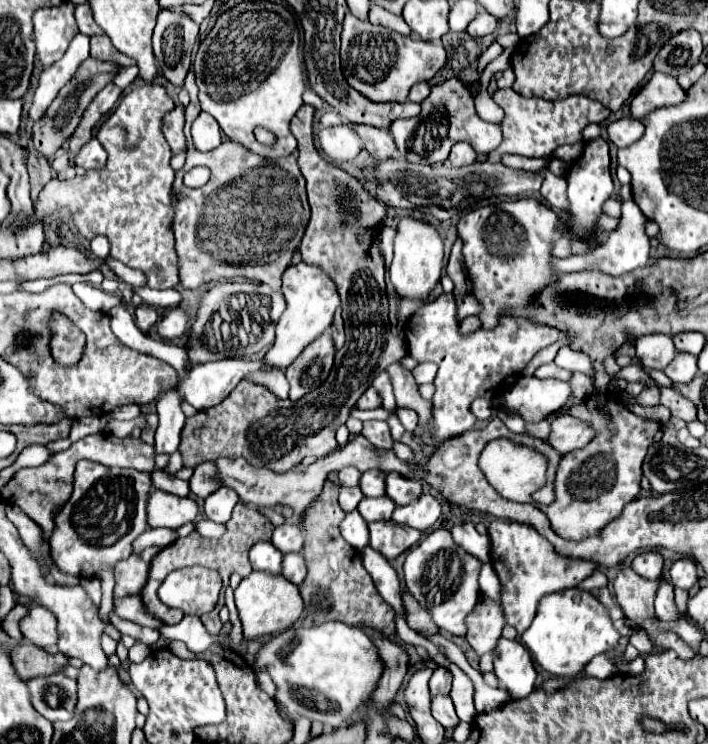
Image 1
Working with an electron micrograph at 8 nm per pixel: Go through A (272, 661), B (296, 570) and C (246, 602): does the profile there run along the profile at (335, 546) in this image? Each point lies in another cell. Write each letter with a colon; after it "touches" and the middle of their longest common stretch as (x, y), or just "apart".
A: touches (342, 622)
B: touches (306, 567)
C: touches (301, 599)

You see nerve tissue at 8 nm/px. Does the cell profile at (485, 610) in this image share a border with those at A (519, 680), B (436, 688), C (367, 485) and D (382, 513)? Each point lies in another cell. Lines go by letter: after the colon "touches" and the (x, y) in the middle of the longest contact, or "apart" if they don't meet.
A: touches (495, 644)
B: apart
C: apart
D: apart

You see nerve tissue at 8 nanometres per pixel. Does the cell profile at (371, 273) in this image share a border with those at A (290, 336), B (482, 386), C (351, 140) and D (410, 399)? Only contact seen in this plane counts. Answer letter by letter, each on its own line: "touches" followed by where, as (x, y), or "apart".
A: touches (327, 275)
B: touches (405, 342)
C: touches (326, 159)
D: touches (391, 363)

